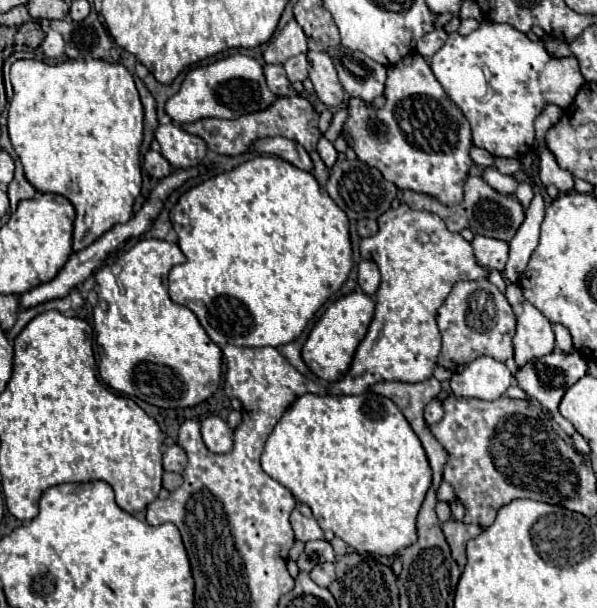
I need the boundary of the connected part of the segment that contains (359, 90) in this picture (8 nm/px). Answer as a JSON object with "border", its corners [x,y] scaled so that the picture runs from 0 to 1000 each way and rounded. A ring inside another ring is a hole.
{"border":[[[580,76],[546,79],[546,89],[556,95],[570,138],[576,141],[583,158],[600,158],[613,168],[623,168],[626,161],[640,158],[647,109]]]}

